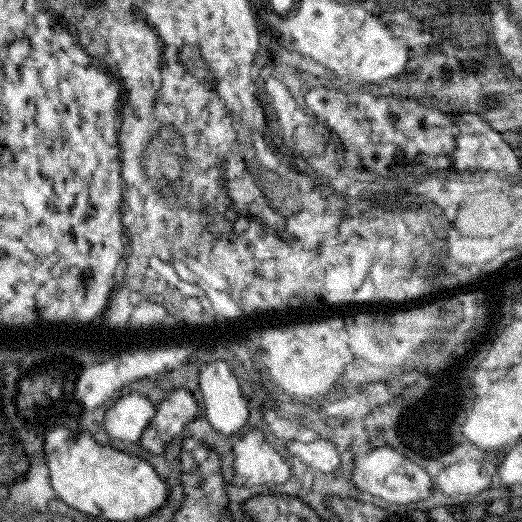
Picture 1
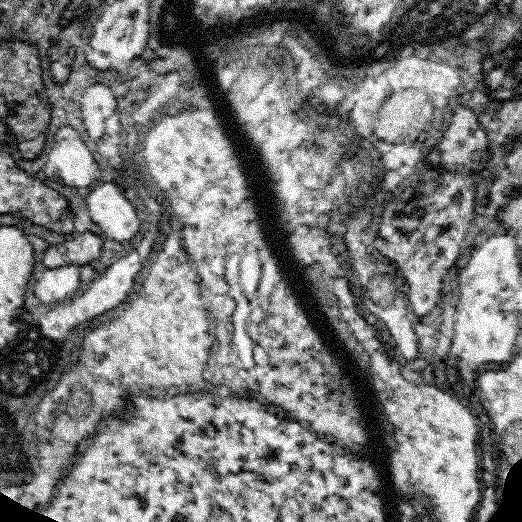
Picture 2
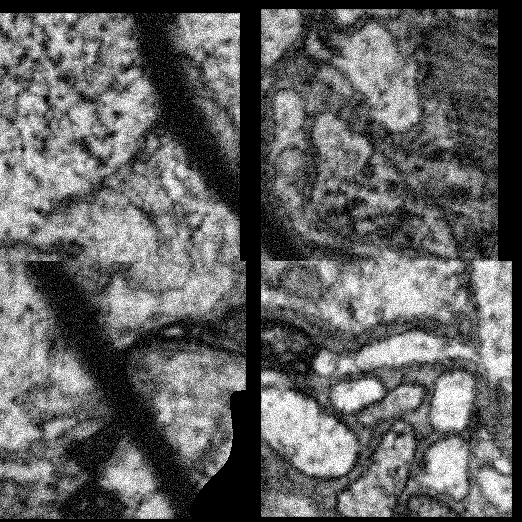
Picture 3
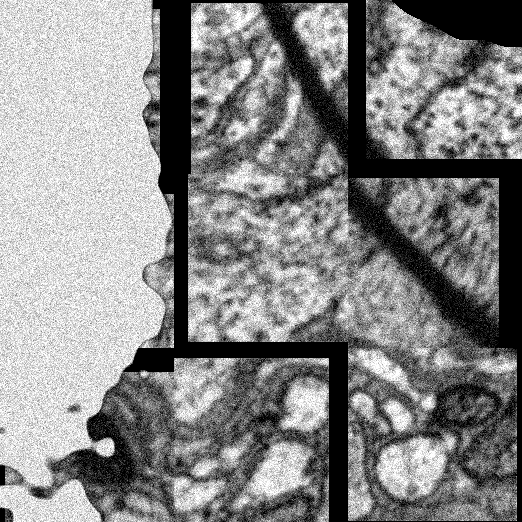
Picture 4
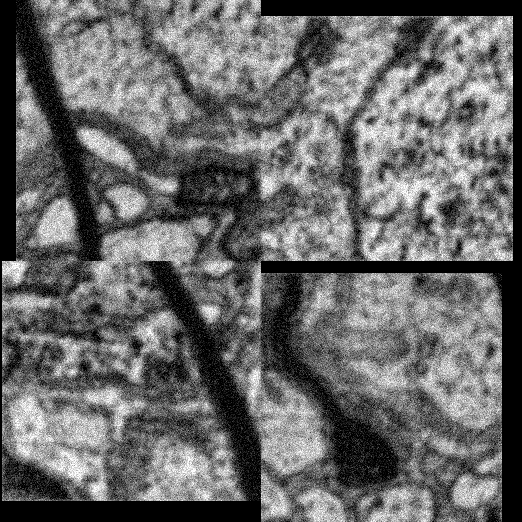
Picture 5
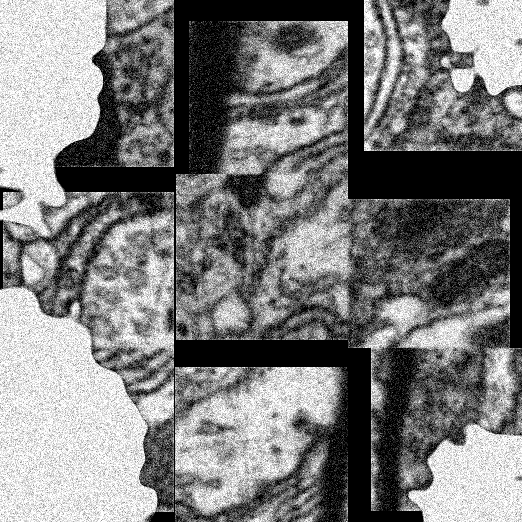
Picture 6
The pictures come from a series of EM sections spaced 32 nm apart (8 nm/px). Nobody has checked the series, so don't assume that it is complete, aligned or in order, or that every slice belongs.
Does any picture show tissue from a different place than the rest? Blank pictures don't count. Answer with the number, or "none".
6

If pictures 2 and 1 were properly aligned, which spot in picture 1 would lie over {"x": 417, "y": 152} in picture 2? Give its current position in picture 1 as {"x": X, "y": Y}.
{"x": 460, "y": 185}

